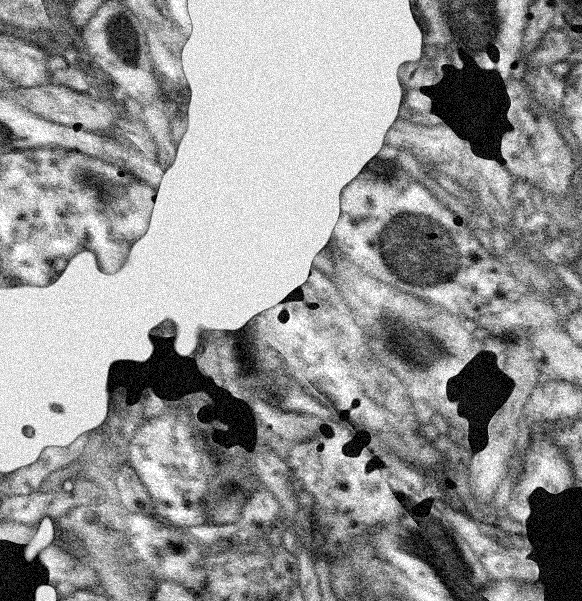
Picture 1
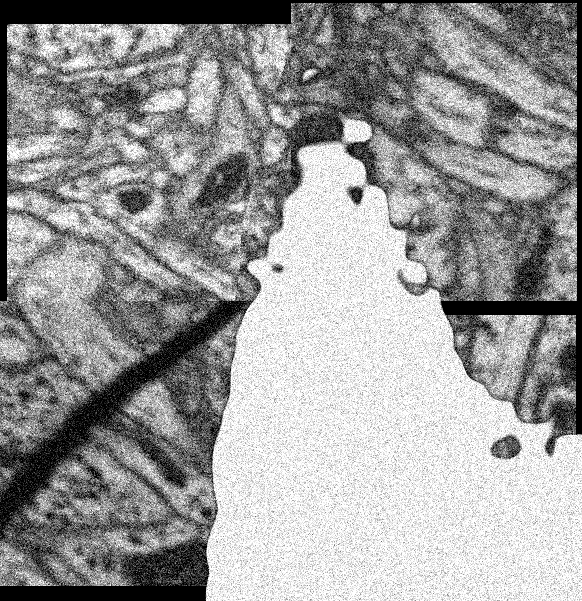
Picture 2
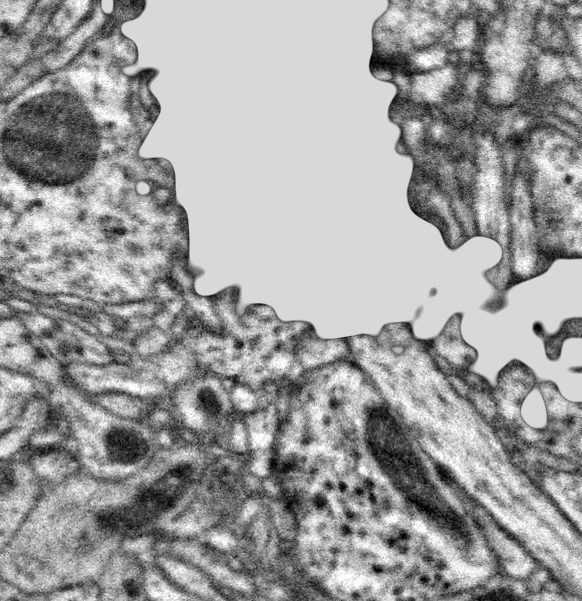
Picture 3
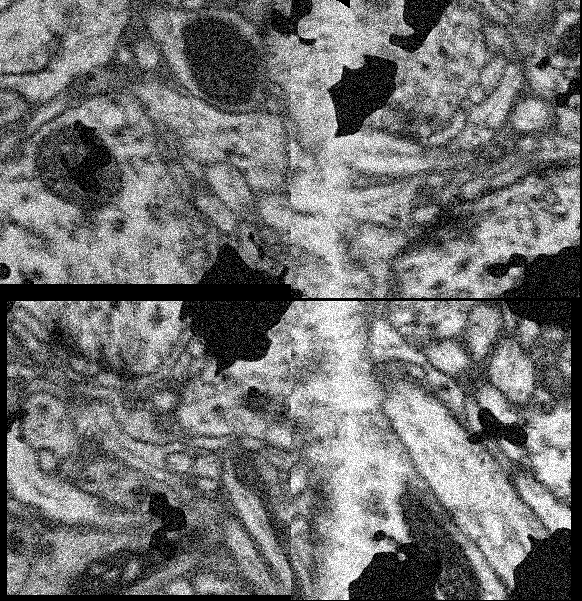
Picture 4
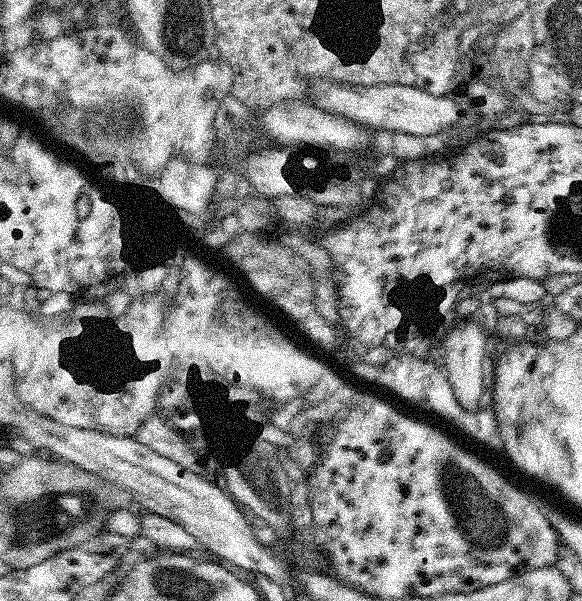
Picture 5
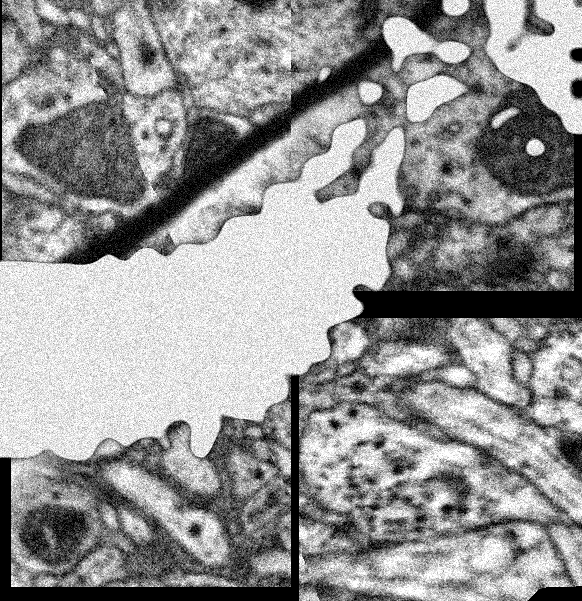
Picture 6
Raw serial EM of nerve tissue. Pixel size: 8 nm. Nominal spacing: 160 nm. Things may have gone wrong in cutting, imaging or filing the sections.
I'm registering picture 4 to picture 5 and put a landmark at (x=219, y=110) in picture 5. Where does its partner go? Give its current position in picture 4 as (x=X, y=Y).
(x=281, y=166)

